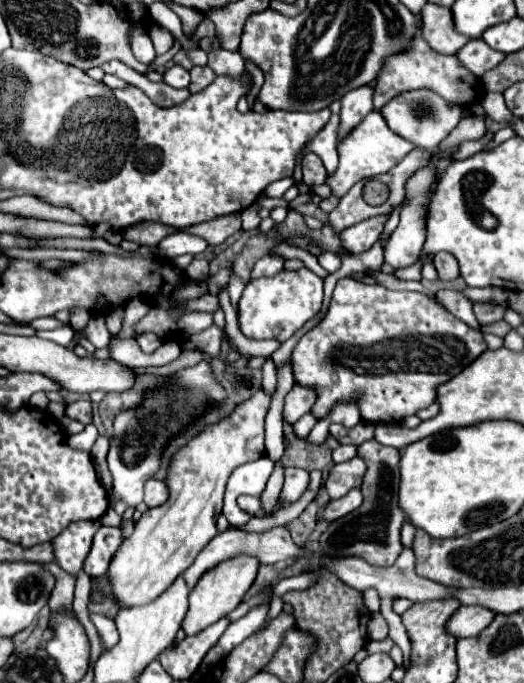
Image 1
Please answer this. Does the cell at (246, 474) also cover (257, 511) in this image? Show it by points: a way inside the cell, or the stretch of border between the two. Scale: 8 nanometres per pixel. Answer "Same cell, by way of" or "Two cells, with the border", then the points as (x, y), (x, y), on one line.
Two cells, with the border (249, 515), (248, 513), (245, 513), (237, 505), (237, 497), (239, 497), (239, 495), (244, 494), (261, 494)

